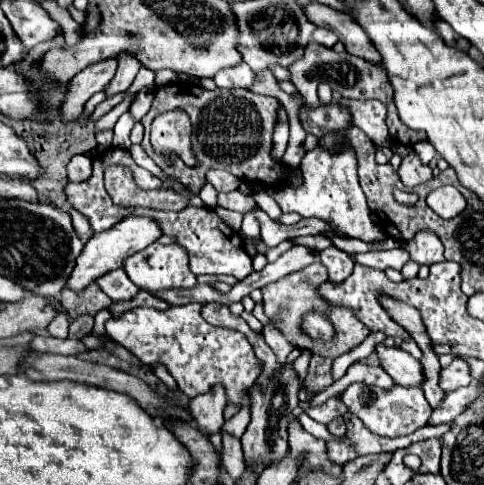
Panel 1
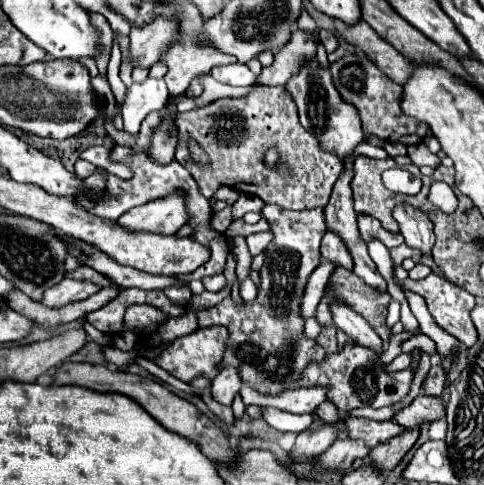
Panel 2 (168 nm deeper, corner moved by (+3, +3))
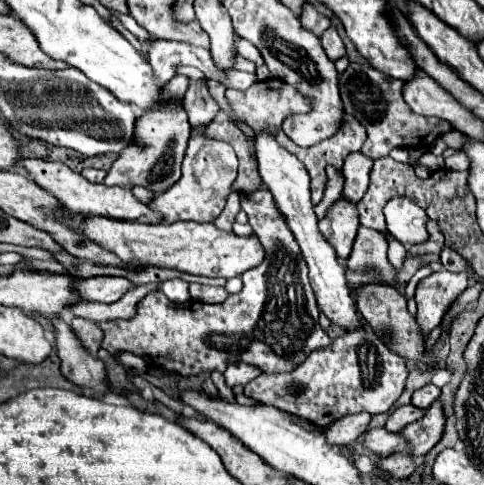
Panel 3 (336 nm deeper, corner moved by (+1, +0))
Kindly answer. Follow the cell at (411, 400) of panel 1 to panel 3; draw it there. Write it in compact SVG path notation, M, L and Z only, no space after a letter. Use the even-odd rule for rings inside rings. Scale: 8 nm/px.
M358 327L358 331L340 333L330 347L314 351L286 375L258 375L246 383L244 395L308 419L318 429L326 429L330 423L350 413L386 413L402 395L406 377L408 369L404 359L390 351L370 327Z

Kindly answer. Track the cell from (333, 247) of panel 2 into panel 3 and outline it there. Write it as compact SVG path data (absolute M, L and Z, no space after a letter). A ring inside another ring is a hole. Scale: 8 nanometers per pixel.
M342 197L334 201L332 207L326 211L324 219L320 221L320 231L326 237L326 241L336 249L338 257L348 259L358 225L360 223L358 223L356 205Z

